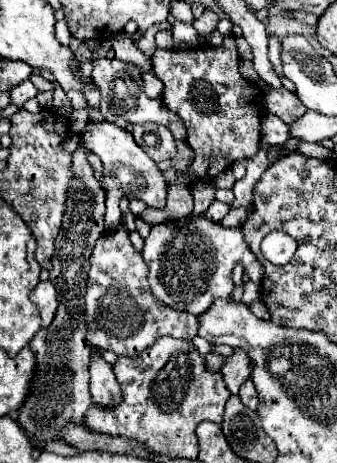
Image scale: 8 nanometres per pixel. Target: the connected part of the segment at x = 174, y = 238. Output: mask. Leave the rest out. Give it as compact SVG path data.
M190 216L190 220L190 224L182 224L180 228L168 224L152 226L150 236L144 240L142 258L150 268L148 284L152 294L170 308L200 316L216 298L230 298L234 290L232 270L236 264L244 266L252 282L262 282L264 272L262 264L250 252L240 228L222 228L204 216Z

